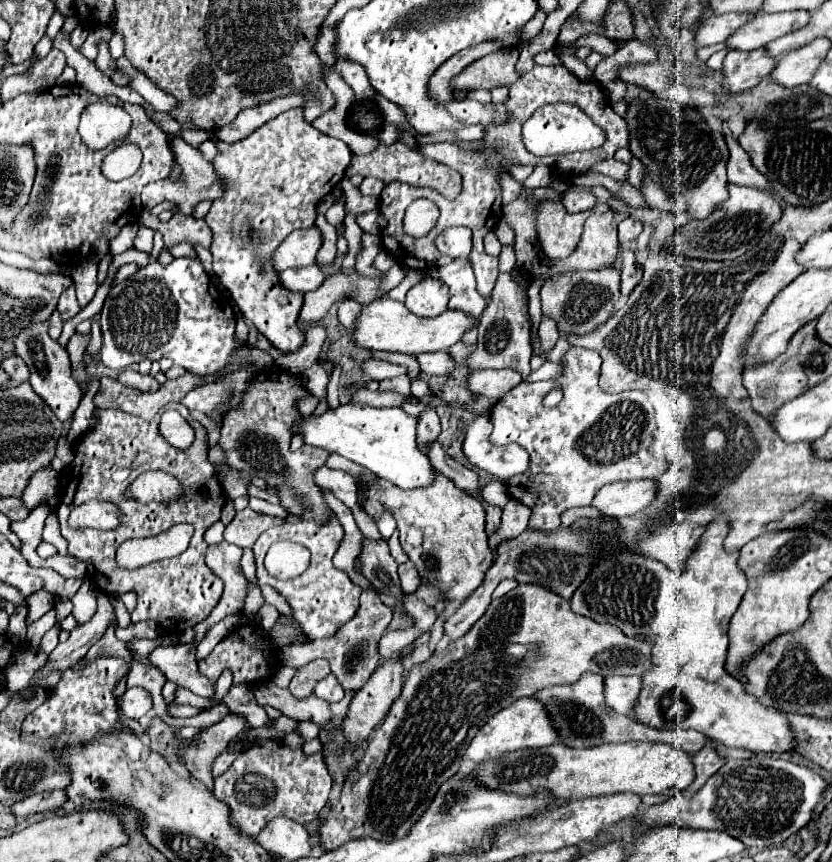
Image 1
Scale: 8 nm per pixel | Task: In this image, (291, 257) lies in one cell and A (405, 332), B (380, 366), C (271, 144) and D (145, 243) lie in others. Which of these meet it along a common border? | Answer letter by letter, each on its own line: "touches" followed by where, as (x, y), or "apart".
A: apart
B: apart
C: touches (281, 242)
D: apart

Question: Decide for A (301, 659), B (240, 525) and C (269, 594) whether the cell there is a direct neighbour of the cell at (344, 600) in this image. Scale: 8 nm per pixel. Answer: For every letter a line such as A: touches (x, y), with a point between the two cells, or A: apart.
A: touches (344, 623)
B: touches (266, 530)
C: touches (280, 594)

